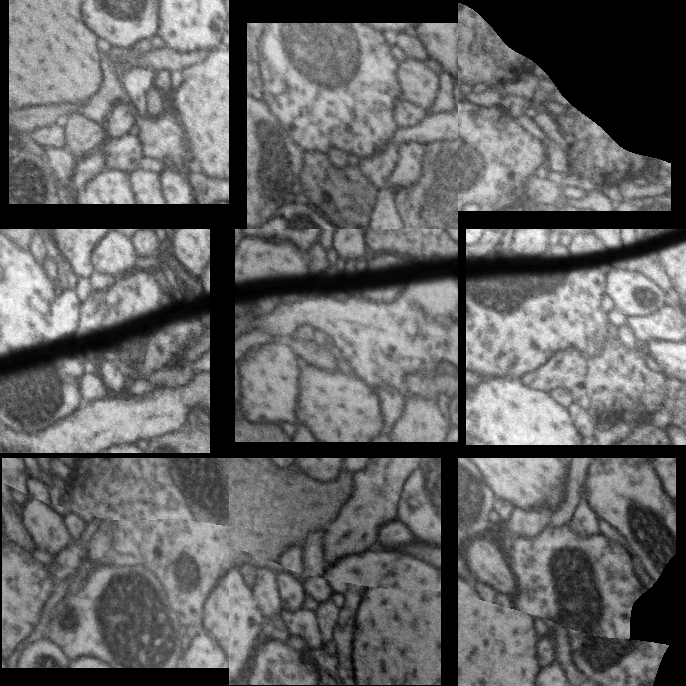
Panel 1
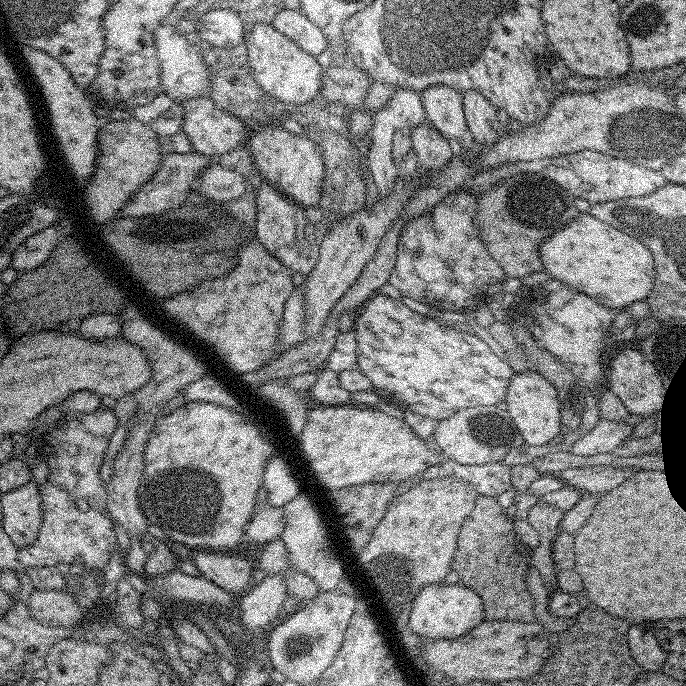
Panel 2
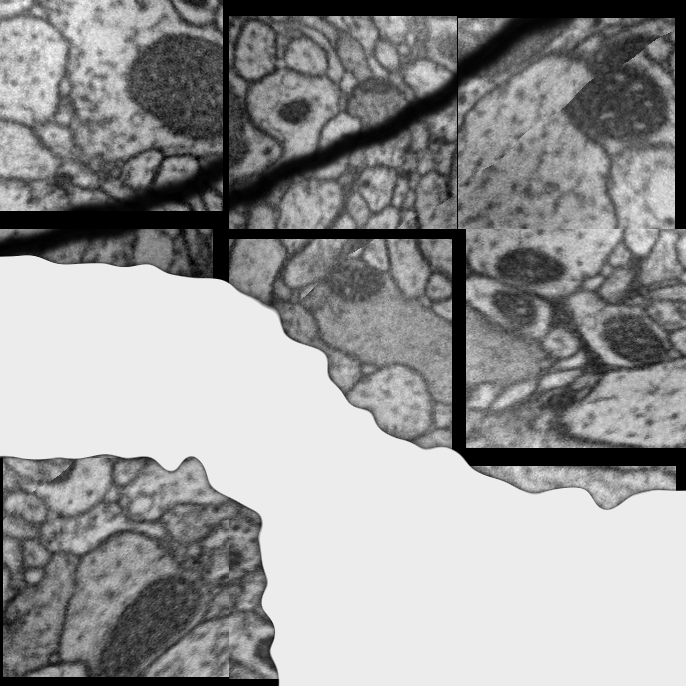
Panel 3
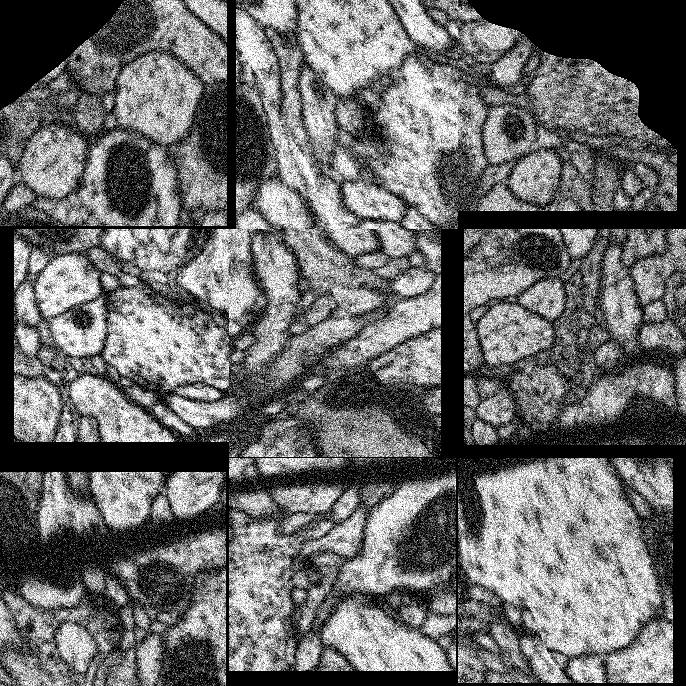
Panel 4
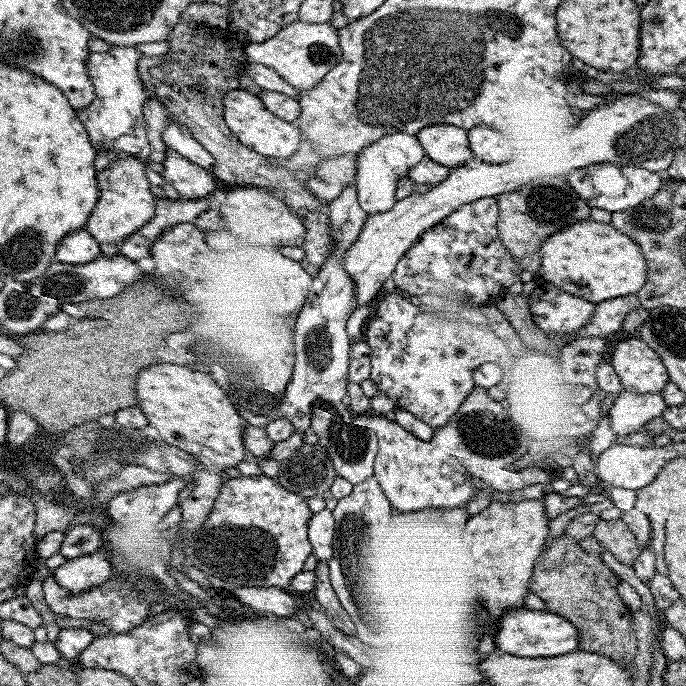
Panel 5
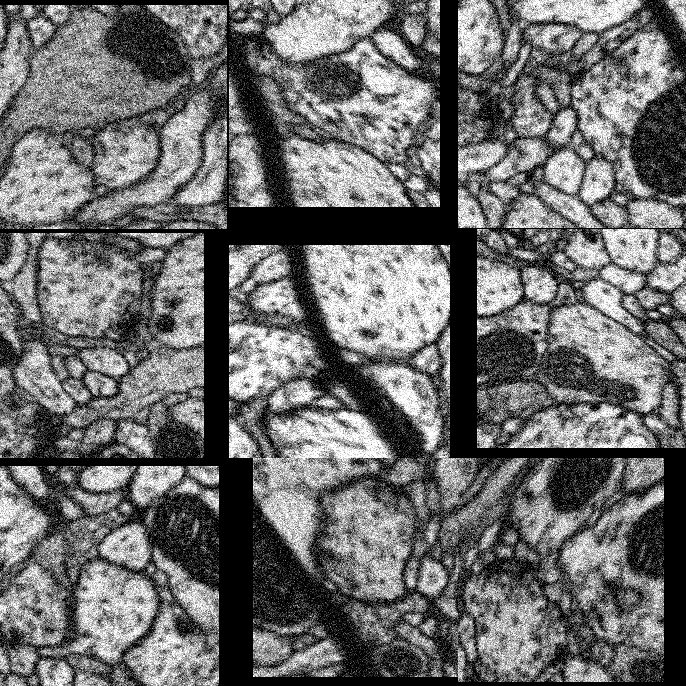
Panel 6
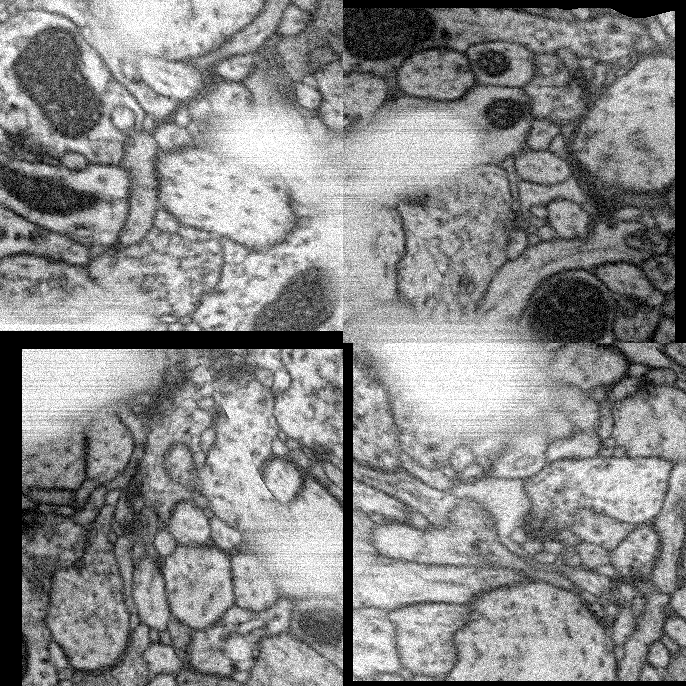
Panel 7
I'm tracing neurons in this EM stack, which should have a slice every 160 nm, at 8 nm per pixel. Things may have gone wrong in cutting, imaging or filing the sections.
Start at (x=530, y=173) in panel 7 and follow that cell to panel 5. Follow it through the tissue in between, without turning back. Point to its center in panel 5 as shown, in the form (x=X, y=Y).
(x=492, y=147)

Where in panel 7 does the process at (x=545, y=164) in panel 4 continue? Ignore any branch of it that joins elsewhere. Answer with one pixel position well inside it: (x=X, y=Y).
(x=441, y=75)

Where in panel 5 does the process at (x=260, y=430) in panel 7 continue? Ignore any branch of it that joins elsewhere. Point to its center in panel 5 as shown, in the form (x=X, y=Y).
(x=424, y=363)

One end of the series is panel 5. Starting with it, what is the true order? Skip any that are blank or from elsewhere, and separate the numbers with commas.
5, 2, 3, 4, 6, 1, 7

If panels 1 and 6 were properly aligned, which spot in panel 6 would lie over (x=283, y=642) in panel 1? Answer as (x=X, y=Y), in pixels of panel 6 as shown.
(x=42, y=637)

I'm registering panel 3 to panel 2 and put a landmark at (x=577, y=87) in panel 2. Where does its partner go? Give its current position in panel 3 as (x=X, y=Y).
(x=23, y=126)

